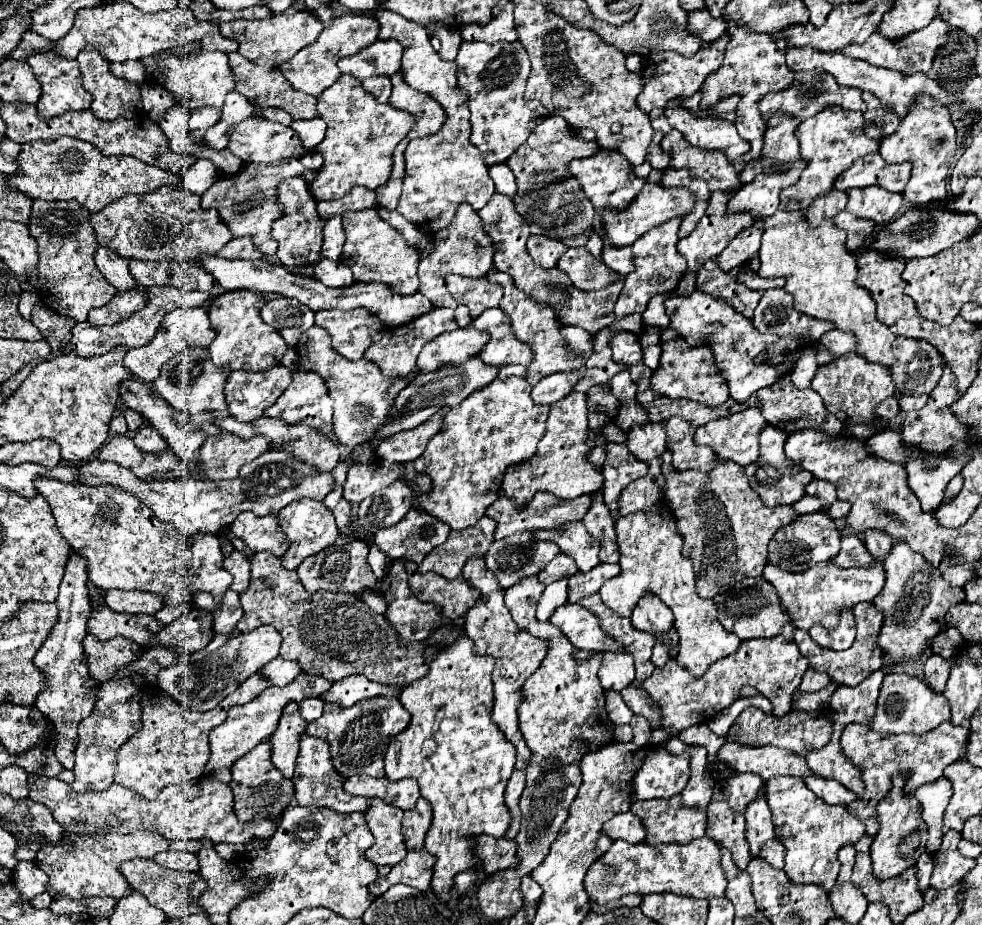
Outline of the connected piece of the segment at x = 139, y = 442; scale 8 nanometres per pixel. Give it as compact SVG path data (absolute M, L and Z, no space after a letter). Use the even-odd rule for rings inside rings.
M146 425L146 427L138 429L138 433L134 435L134 445L142 453L162 453L162 451L168 449L166 439L152 425Z

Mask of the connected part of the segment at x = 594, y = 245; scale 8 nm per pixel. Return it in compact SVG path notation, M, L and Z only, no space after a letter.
M592 233L592 235L590 235L590 241L588 241L588 245L586 245L586 249L588 249L588 251L592 253L592 257L598 259L598 261L602 261L602 247L604 247L602 237L600 237L598 233Z

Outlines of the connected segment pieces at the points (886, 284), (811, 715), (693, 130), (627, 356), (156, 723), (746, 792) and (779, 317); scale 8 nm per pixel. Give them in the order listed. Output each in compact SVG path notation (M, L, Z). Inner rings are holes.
M876 237L870 239L868 245L862 247L860 253L856 253L856 263L858 263L858 285L862 285L864 289L868 289L876 301L876 317L878 321L882 321L884 325L892 325L898 319L910 319L914 315L918 315L914 301L904 293L906 281L902 279L902 271L906 265L904 257L892 257L888 253L882 253L874 247L870 247L876 241Z
M746 707L734 725L730 727L726 741L728 743L740 743L740 745L750 745L750 747L780 747L780 749L790 749L800 757L806 757L806 753L820 749L826 745L830 737L830 721L822 711L790 711L784 717L776 715L766 715L756 707Z
M682 97L668 101L668 105L664 107L664 115L668 123L678 129L690 145L698 149L722 151L730 163L750 151L750 143L738 135L734 123L712 115L698 117L690 109L686 109L682 101Z
M620 331L612 337L610 341L610 349L614 353L614 361L618 363L636 363L642 359L642 347L640 347L640 341L634 333L630 331Z
M254 673L248 677L234 693L230 693L226 699L218 703L212 711L200 713L190 711L184 705L176 703L172 697L162 693L162 689L152 689L142 695L140 707L142 707L142 729L136 731L116 753L118 765L114 781L138 791L140 795L148 799L156 799L158 793L170 785L170 783L182 783L190 781L202 775L204 765L210 759L210 747L208 747L208 733L216 725L220 725L226 719L226 711L232 705L244 705L250 699L258 697L264 689L270 687L270 681L262 677L260 673Z
M732 773L720 781L716 781L714 785L714 795L712 801L708 805L708 827L706 827L706 835L712 837L716 843L728 847L732 851L732 857L736 861L739 869L745 870L751 860L748 855L748 845L746 845L746 821L744 821L744 813L750 801L754 801L762 789L764 781L762 777L754 775L754 773Z
M784 289L764 291L754 311L752 323L760 333L776 333L778 337L798 337L810 343L822 337L822 333L834 329L830 321L820 321L798 313L792 307L792 297Z

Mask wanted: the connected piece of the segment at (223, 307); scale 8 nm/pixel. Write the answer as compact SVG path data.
M244 289L224 291L224 293L216 295L216 299L212 301L212 305L208 309L210 325L216 331L216 339L208 347L210 361L214 365L218 365L220 369L226 369L228 373L260 371L260 369L270 369L272 365L276 365L282 359L282 355L288 347L286 347L286 341L282 339L282 335L260 319L260 309L264 303L266 303L264 295L244 291Z

